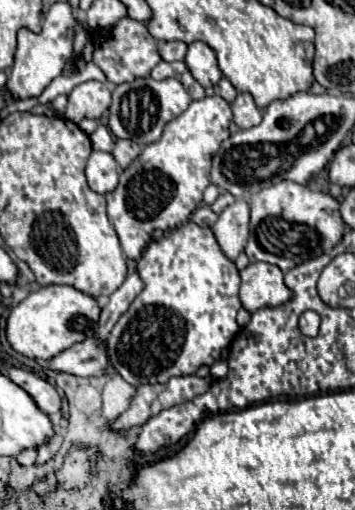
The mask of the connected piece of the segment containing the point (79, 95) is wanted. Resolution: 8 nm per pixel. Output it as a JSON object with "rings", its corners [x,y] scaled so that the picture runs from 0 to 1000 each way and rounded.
{"rings":[[[242,159],[192,182],[186,233],[225,241],[231,233],[282,233],[310,210],[310,175],[282,159]]]}

